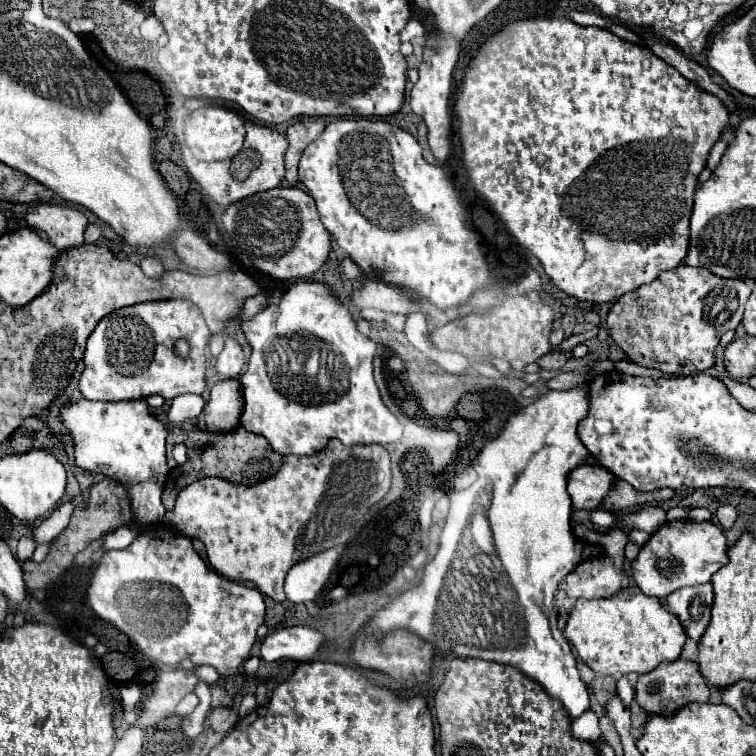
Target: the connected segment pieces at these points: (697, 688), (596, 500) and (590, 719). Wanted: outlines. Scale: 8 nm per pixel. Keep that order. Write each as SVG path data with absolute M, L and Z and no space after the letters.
M675 660L675 662L661 664L659 668L647 672L647 674L641 674L637 680L637 686L635 686L635 700L639 702L639 706L645 712L649 712L653 716L673 716L687 704L709 702L709 688L695 662Z
M583 464L575 468L569 476L569 494L573 508L577 510L597 510L603 506L605 496L615 488L617 476L613 476L603 466Z
M585 712L581 716L581 720L575 720L573 722L571 728L573 728L573 738L577 738L577 740L595 742L601 736L599 722L597 722L597 716L593 712Z

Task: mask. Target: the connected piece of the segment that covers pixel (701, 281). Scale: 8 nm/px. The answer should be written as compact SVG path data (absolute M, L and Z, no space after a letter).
M681 264L675 270L659 274L657 280L621 296L607 314L607 330L619 348L639 366L657 368L667 374L697 374L713 366L715 348L727 330L735 330L743 318L743 306L751 294L751 286L739 278L721 278L707 268L691 268Z

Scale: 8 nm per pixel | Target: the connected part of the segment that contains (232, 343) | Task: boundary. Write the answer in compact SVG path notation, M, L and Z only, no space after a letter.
M227 338L223 352L217 356L217 364L215 364L217 374L225 378L235 378L239 376L243 364L245 364L245 358L243 358L243 350L239 342L233 338Z

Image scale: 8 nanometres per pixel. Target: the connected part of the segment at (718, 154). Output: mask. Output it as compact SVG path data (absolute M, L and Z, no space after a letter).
M719 140L715 146L713 146L713 150L711 150L711 154L709 154L709 158L707 158L707 168L711 168L711 170L715 170L717 166L719 166L719 162L721 162L721 158L723 158L723 154L725 154L725 150L727 150L727 142L723 142L723 140Z

